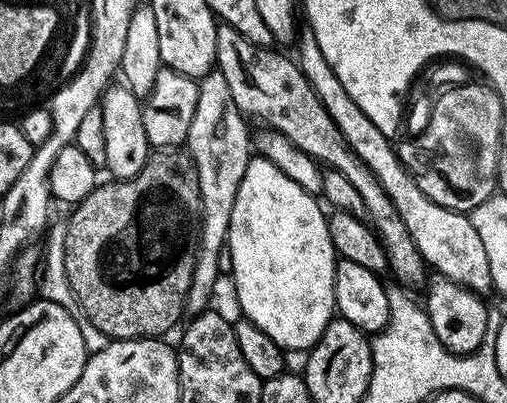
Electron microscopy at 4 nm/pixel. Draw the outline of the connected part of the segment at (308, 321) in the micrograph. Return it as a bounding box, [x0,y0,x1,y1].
[225,155,337,351]

